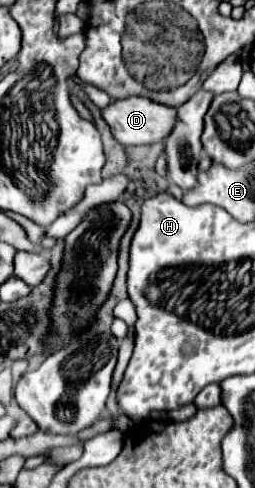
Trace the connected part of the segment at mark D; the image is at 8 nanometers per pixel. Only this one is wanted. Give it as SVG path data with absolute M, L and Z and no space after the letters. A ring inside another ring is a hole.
M130 96L124 100L116 100L114 104L110 104L108 108L102 110L104 120L108 122L108 126L112 128L112 134L118 142L122 142L124 146L136 146L136 144L156 144L166 140L166 136L170 136L170 128L174 128L174 120L176 116L176 108L158 104L150 98L142 98L142 96Z

